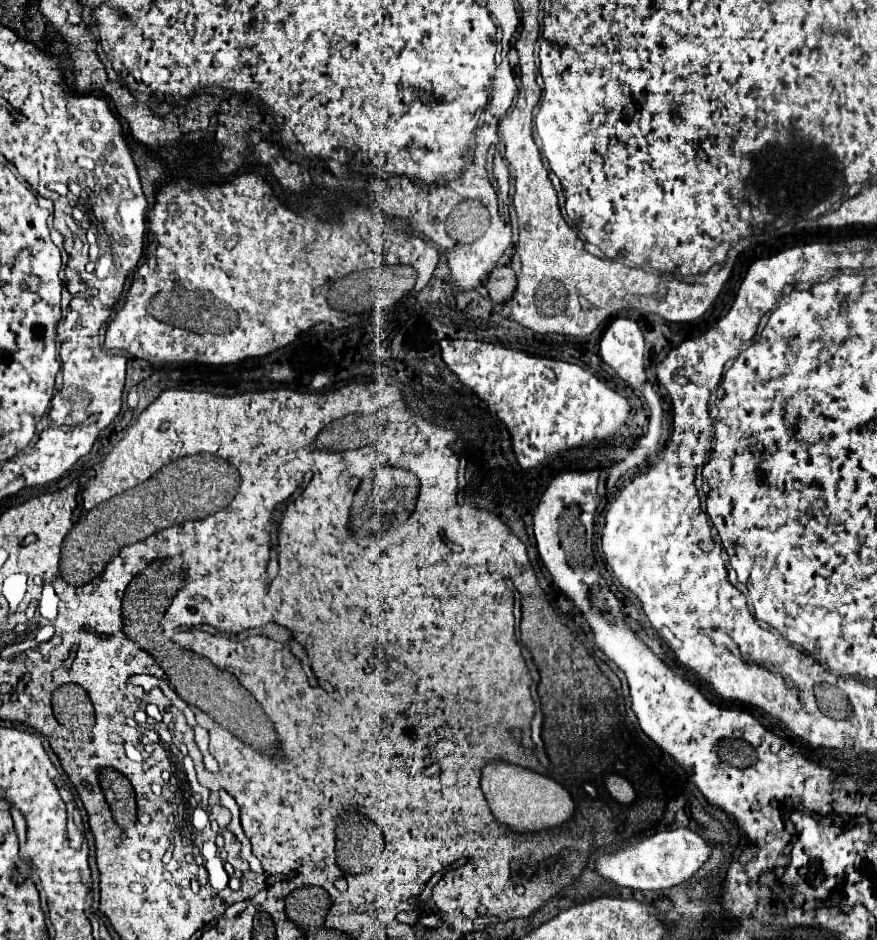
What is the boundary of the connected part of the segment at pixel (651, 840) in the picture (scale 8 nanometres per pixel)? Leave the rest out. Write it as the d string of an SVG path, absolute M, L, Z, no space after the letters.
M688 827L662 831L652 837L646 837L638 843L626 845L626 849L618 849L614 855L604 855L596 859L596 871L614 881L616 885L638 889L638 891L658 891L676 887L688 881L710 857L712 847L704 837Z

